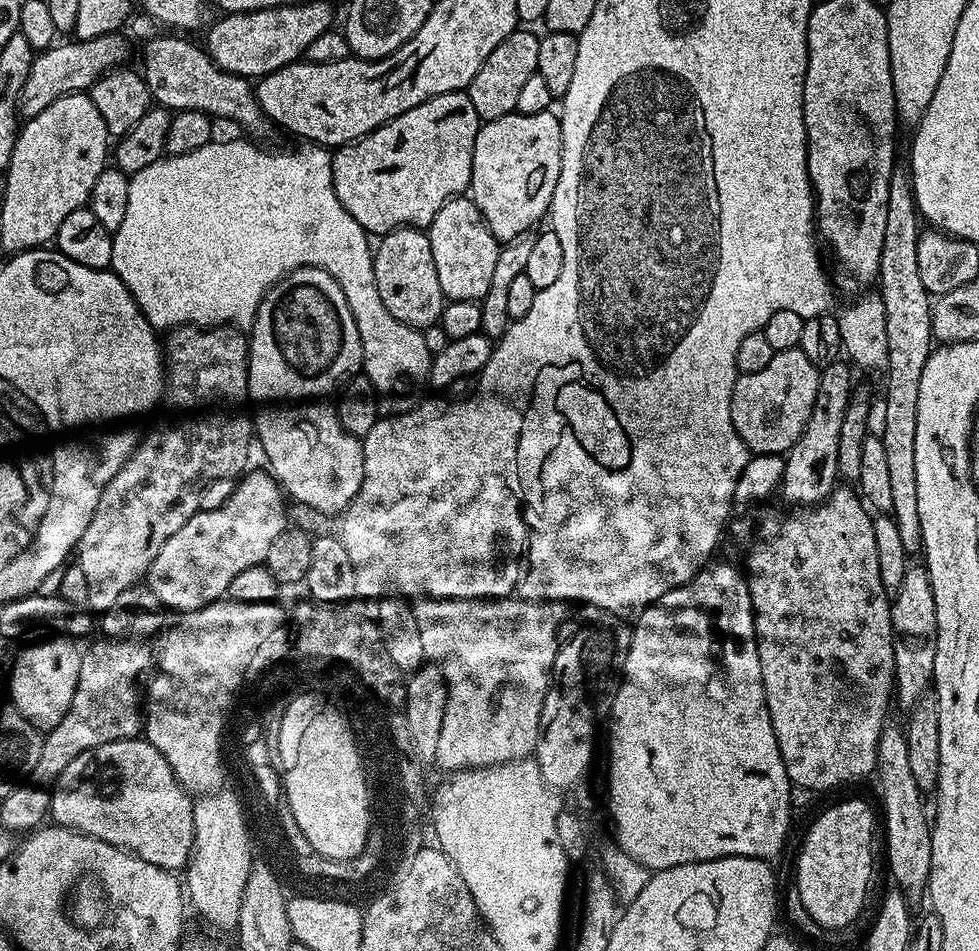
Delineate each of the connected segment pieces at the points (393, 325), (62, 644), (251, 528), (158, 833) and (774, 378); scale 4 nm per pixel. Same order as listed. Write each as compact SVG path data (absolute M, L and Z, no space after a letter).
M213 139L212 143L202 146L198 150L190 150L176 156L165 155L142 170L131 173L128 185L130 195L126 201L126 214L122 218L122 226L112 233L112 262L111 271L122 278L132 296L138 302L140 308L146 314L146 318L157 330L171 330L179 326L235 326L240 330L251 329L258 306L265 294L272 289L284 276L285 272L292 272L300 267L325 268L342 286L342 294L346 294L346 302L350 302L350 310L356 319L360 345L364 351L362 361L363 375L370 378L370 382L376 391L376 399L380 401L381 409L388 414L399 414L413 403L416 391L425 387L430 366L432 365L433 354L427 348L426 338L419 328L411 328L406 322L398 322L386 310L382 302L382 294L378 294L378 282L374 282L374 266L372 265L373 249L368 248L369 233L365 232L360 223L344 209L338 194L334 190L332 181L332 157L333 153L325 148L323 144L311 142L297 143L297 148L288 148L285 152L271 152L268 148L259 148L248 140L220 140Z
M59 634L40 638L25 643L25 648L12 664L12 673L8 676L11 707L24 715L35 728L47 730L58 726L74 702L74 690L78 690L78 670L82 666L82 648L76 644L79 643L75 639Z
M268 470L252 471L245 471L236 480L235 490L218 510L196 512L194 518L190 518L182 530L170 534L166 546L158 550L158 558L154 558L148 571L146 586L158 594L158 602L162 602L165 609L187 614L221 599L242 570L265 563L270 546L289 527L290 512L284 509L286 494L276 483L276 477Z
M146 738L106 742L86 750L62 770L55 784L51 785L50 816L59 827L84 832L87 836L110 842L114 846L133 852L138 858L154 866L180 870L187 865L192 850L193 797L178 782L170 762L158 754L156 747Z
M791 348L776 352L763 370L754 370L754 374L741 372L737 375L730 402L730 418L749 453L784 454L794 446L794 442L800 440L802 430L812 413L814 398L818 398L820 393L820 373L818 365L810 362L801 348Z

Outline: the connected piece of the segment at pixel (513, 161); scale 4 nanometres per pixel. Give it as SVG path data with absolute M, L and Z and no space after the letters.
M549 110L538 114L514 111L497 120L486 120L481 123L478 138L474 142L470 195L482 210L484 221L497 240L503 242L514 238L514 234L529 232L543 216L545 219L549 215L554 186L560 177L561 154L562 130L559 115L555 111Z

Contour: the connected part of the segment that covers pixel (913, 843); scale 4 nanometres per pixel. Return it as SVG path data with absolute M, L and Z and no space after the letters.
M885 723L882 734L878 738L878 750L876 751L878 777L880 776L880 796L884 799L882 832L884 828L884 844L888 847L888 868L892 871L893 878L901 884L899 887L909 897L912 897L918 895L919 892L921 895L928 887L930 858L932 857L932 825L929 813L928 816L924 813L925 793L921 792L918 782L914 782L914 773L910 770L910 753L906 746L907 731L901 725L899 728L898 725L892 723Z

